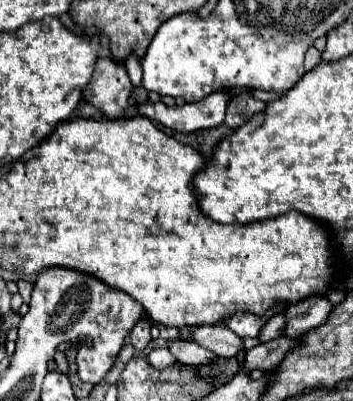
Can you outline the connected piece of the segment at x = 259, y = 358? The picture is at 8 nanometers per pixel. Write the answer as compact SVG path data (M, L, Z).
M278 337L278 339L272 339L268 343L262 343L250 351L246 351L246 357L244 357L244 363L242 367L250 373L252 369L264 369L264 371L270 371L272 367L276 367L284 355L296 345L296 339L288 339L288 337Z

